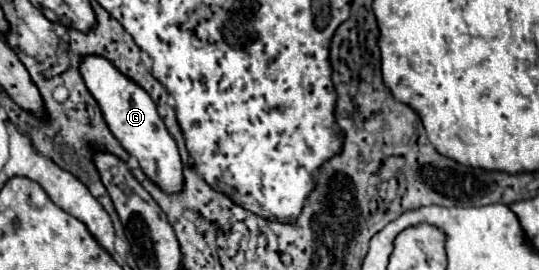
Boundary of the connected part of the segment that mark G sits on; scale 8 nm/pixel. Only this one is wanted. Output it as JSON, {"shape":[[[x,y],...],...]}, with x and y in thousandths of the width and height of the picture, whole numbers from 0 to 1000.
{"shape":[[[158,211],[150,233],[150,278],[169,337],[169,352],[180,367],[191,433],[206,478],[206,493],[217,507],[224,544],[258,596],[262,633],[299,693],[302,715],[336,715],[340,707],[340,604],[328,559],[328,537],[310,485],[306,456],[291,426],[291,396],[284,367],[247,300],[239,300],[232,278],[224,278],[210,233],[195,226],[191,211]]]}

